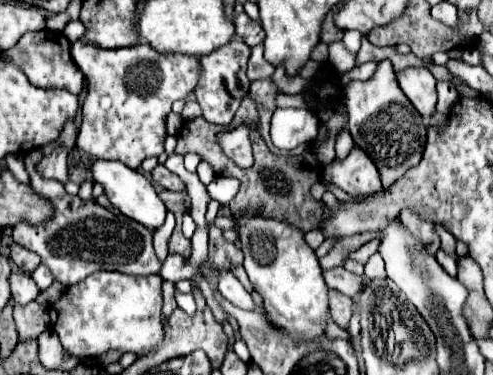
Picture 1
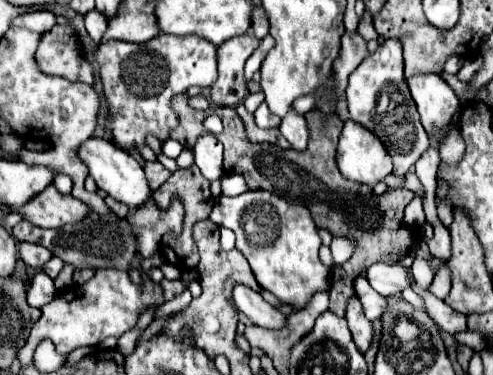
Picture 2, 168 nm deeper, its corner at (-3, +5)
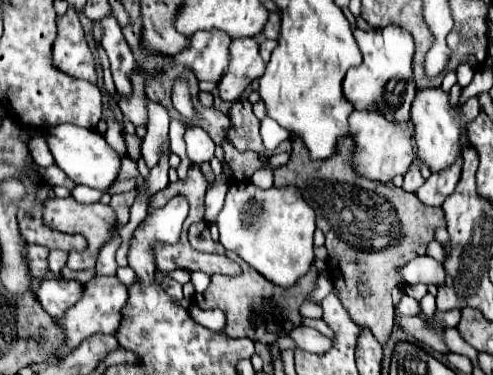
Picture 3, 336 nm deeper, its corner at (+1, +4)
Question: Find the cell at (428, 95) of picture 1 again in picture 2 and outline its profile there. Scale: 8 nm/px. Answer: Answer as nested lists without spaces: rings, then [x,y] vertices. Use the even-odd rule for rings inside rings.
[[[438,74],[412,76],[408,78],[408,86],[424,130],[428,136],[440,136],[458,108],[458,96]]]

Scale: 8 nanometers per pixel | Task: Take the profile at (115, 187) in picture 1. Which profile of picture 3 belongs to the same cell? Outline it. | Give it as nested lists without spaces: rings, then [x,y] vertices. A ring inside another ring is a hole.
[[[64,123],[64,125],[58,125],[58,127],[50,127],[44,133],[44,137],[48,141],[48,147],[50,147],[54,159],[56,159],[56,165],[76,185],[88,185],[88,187],[94,187],[94,189],[100,189],[100,191],[108,191],[108,187],[112,187],[112,183],[116,181],[116,177],[120,173],[122,155],[118,155],[98,131]]]

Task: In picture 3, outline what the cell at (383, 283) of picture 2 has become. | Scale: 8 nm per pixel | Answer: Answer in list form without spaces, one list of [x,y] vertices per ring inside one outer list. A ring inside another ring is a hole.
[[[426,255],[408,261],[404,267],[398,267],[396,273],[400,275],[402,285],[412,285],[412,283],[442,285],[444,283],[444,269],[436,259]]]

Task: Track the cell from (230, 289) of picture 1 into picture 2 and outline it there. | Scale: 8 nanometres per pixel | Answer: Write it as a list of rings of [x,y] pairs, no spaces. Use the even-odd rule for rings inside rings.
[[[238,284],[234,288],[234,304],[256,326],[262,326],[262,328],[268,328],[268,330],[282,330],[288,322],[288,318],[280,310],[272,308],[258,292],[250,290],[248,286]]]

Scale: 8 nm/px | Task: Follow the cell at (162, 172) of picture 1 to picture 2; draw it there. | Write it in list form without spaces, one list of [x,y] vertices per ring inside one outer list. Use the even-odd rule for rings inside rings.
[[[144,162],[144,172],[146,172],[146,180],[148,180],[148,186],[152,192],[158,190],[170,178],[170,172],[164,170],[164,166],[160,166],[160,162]]]

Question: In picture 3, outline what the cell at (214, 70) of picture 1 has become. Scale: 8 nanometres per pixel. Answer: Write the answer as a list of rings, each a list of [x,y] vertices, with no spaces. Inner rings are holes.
[[[254,37],[234,39],[230,43],[230,65],[218,83],[218,97],[234,103],[262,71],[264,61],[258,55],[258,41]]]

